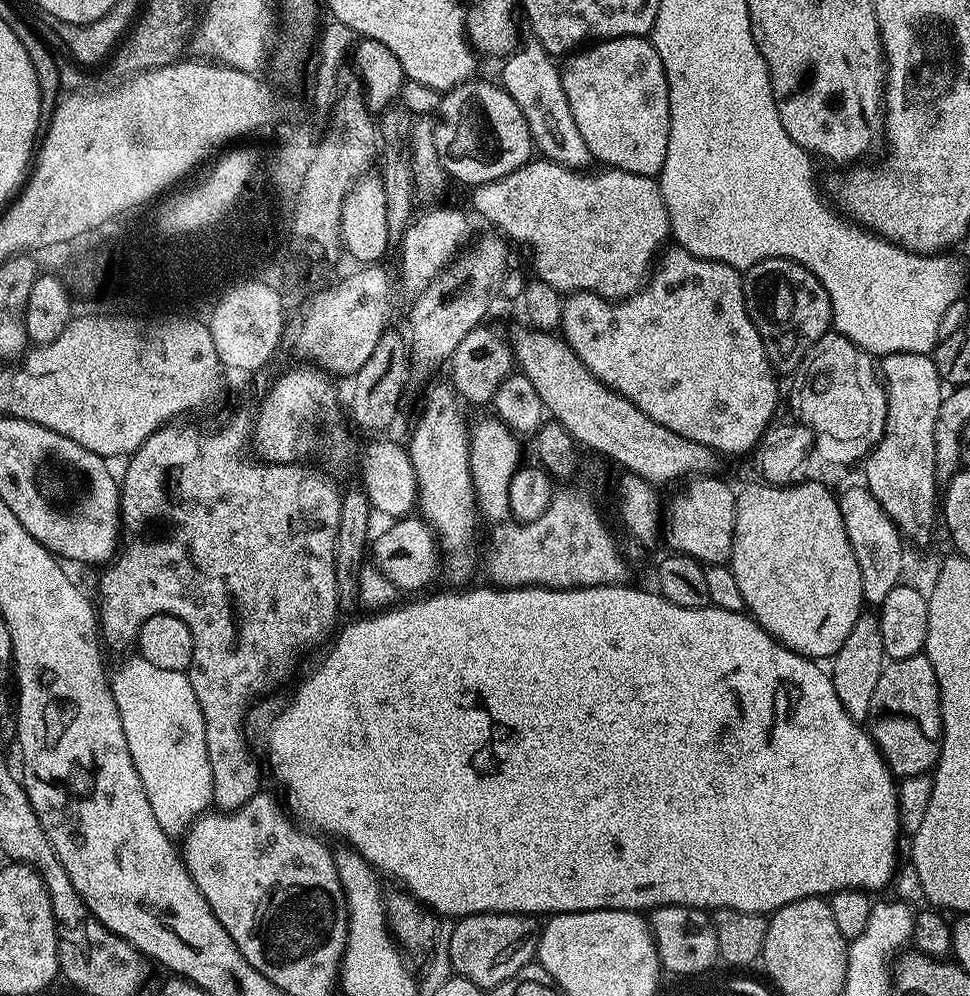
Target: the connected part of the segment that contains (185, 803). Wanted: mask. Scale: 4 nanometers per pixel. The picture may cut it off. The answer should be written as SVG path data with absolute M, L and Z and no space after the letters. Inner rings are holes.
M139 654L129 655L128 658L129 668L125 672L113 671L110 683L114 702L118 702L122 730L130 746L130 758L134 758L138 778L142 778L146 798L150 798L150 810L154 810L154 818L158 818L169 834L180 834L199 816L205 815L212 804L212 775L210 758L206 754L204 715L198 706L194 686L185 673L158 670L158 666L150 666L150 662L146 662Z

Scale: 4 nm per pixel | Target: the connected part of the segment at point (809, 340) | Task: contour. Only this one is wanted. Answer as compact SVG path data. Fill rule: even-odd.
M781 256L750 266L742 279L746 314L750 314L750 322L754 322L762 338L768 359L777 369L799 365L832 328L832 307L822 282L797 260L784 260Z

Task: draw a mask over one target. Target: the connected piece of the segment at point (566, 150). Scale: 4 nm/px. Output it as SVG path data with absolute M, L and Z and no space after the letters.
M529 42L521 43L503 64L499 83L510 94L510 98L518 102L532 135L535 151L543 159L567 168L587 169L593 163L593 158L586 141L582 139L582 130L578 130L578 122L574 122L574 114L570 114L570 102L560 81L561 69L557 61L542 45Z

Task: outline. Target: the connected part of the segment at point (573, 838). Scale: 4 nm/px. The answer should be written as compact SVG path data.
M627 583L603 584L589 588L487 587L448 590L452 592L436 592L433 596L421 595L419 598L409 599L412 600L409 604L400 602L387 610L364 614L368 616L360 616L357 620L350 621L340 633L335 633L337 636L332 644L332 656L321 658L320 665L297 686L292 701L273 718L272 725L268 728L268 764L272 767L272 776L284 787L283 799L286 801L287 811L301 825L325 837L341 836L344 839L341 841L355 852L360 852L362 858L366 858L366 862L378 873L401 880L404 883L401 885L421 904L431 908L441 917L452 916L451 918L473 916L479 912L523 912L540 918L545 914L593 912L603 908L640 912L660 908L664 904L685 904L691 908L705 910L733 908L739 912L771 914L782 906L793 904L802 898L827 898L843 888L860 888L869 894L876 894L879 888L884 888L891 882L892 875L896 872L896 843L899 842L900 836L902 837L900 811L896 801L897 781L888 769L884 755L872 741L871 735L865 729L863 732L860 729L863 727L846 714L842 702L838 702L831 675L825 669L823 672L820 669L823 667L817 661L790 651L785 644L775 640L757 620L753 620L751 615L744 612L711 606L674 606L665 596L661 596L659 591L647 592L644 588L628 588Z

